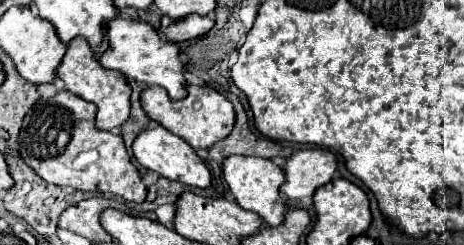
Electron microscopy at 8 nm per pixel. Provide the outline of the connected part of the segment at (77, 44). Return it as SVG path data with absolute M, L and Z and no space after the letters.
M74 37L68 43L68 51L56 69L56 77L64 81L66 91L76 93L78 97L82 97L98 107L98 113L96 113L98 129L114 131L128 119L132 89L130 89L126 77L122 77L122 73L118 73L118 71L110 71L110 69L104 69L102 65L98 65L98 61L94 59L92 49L84 37Z

